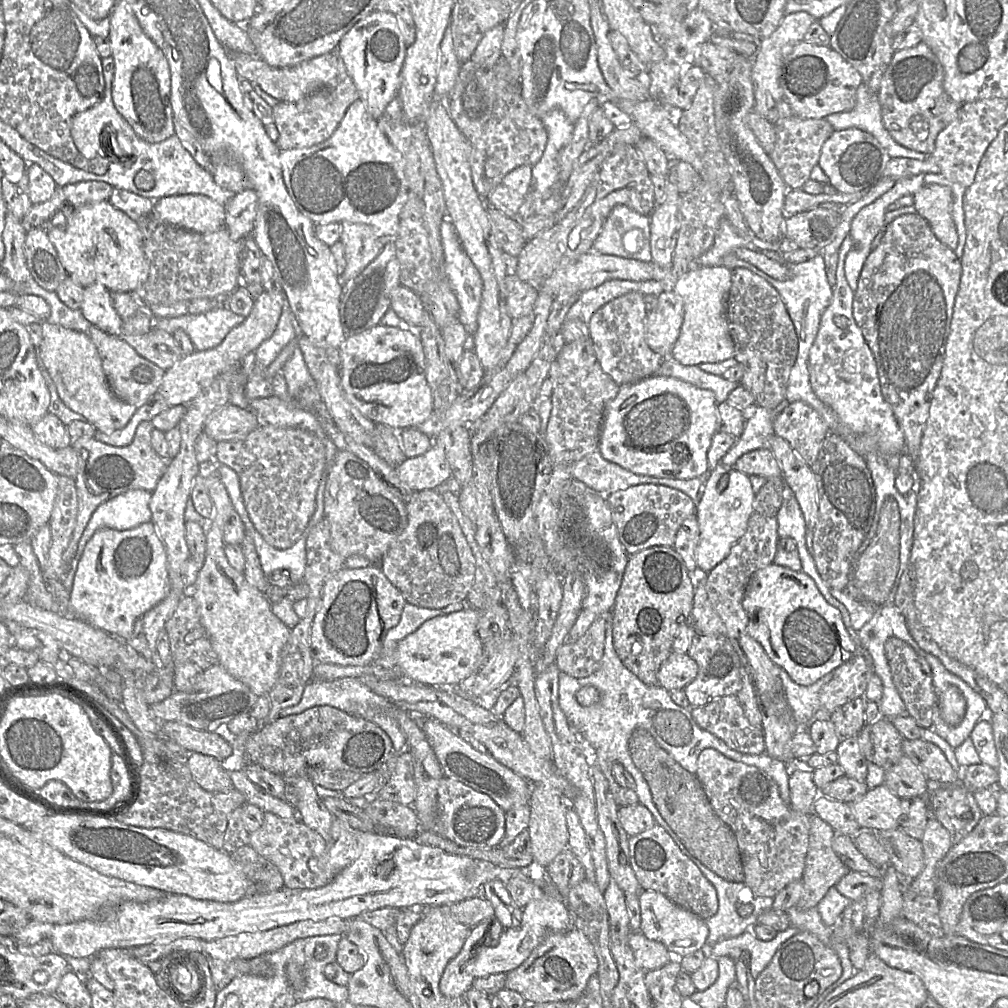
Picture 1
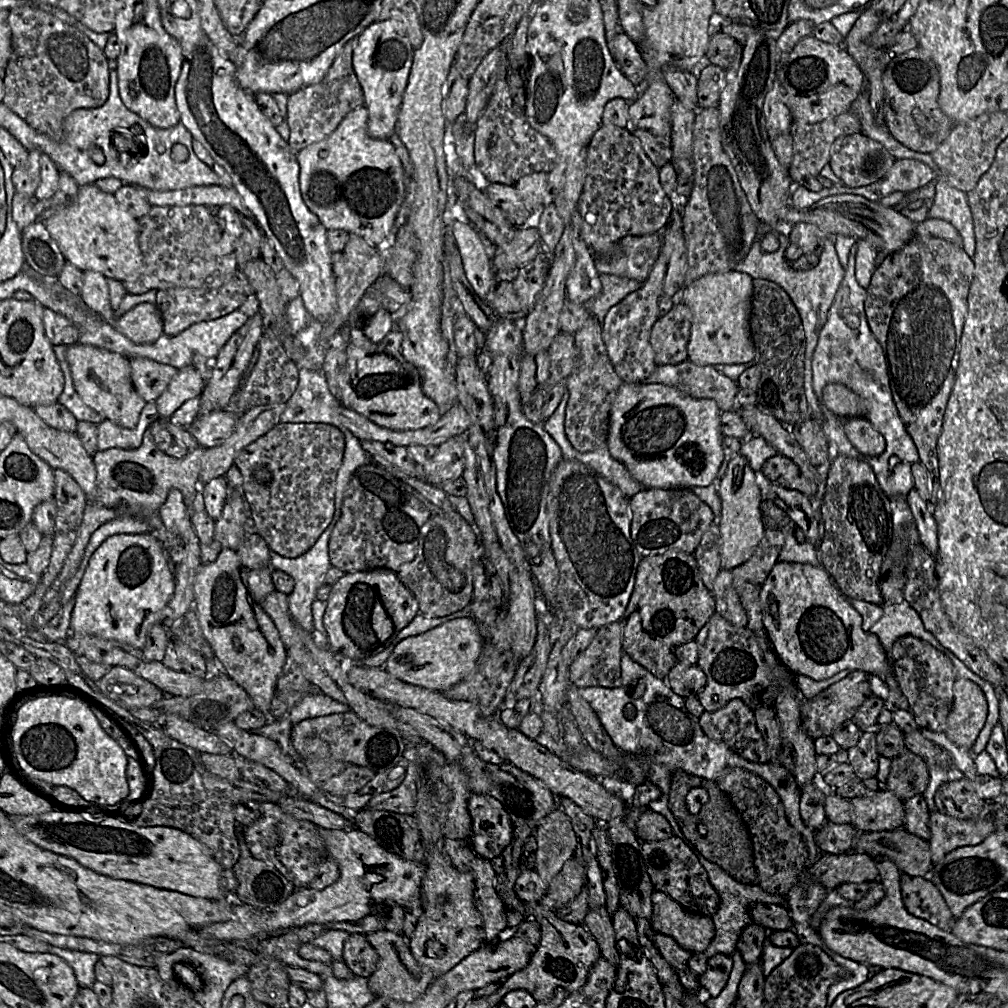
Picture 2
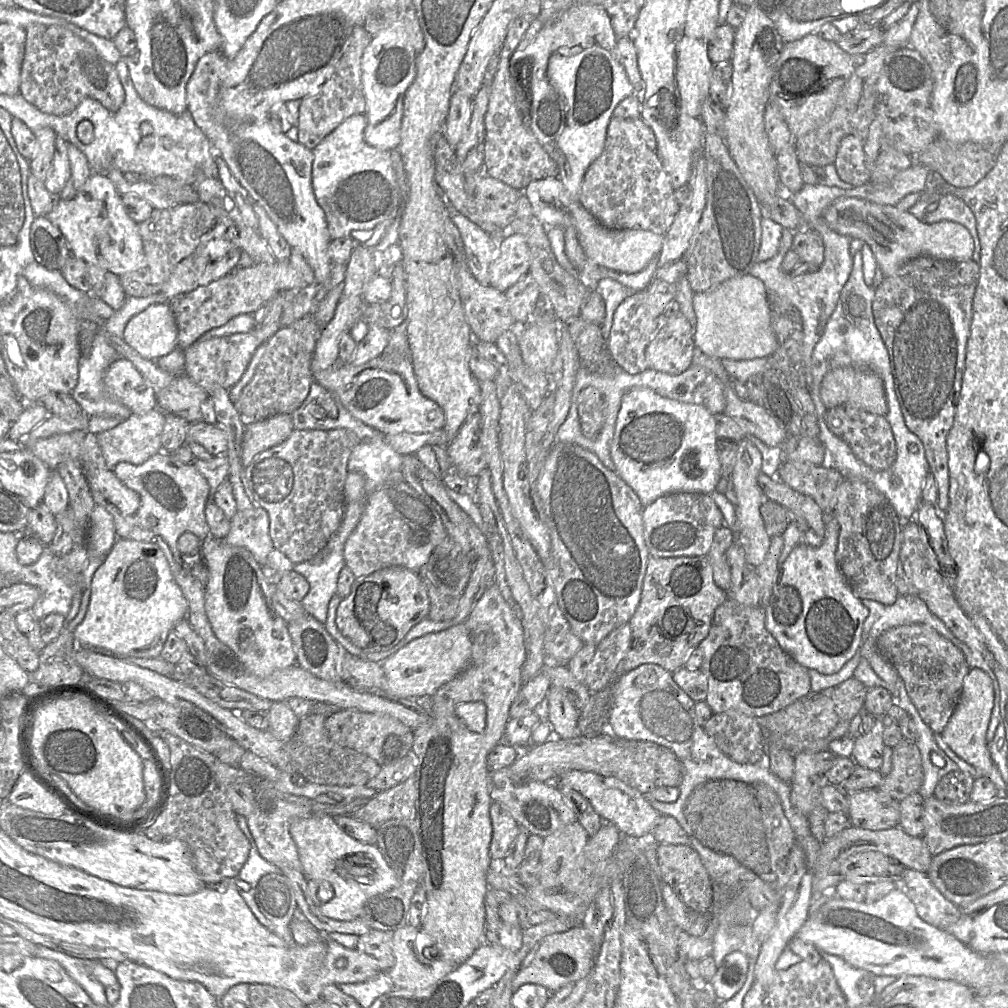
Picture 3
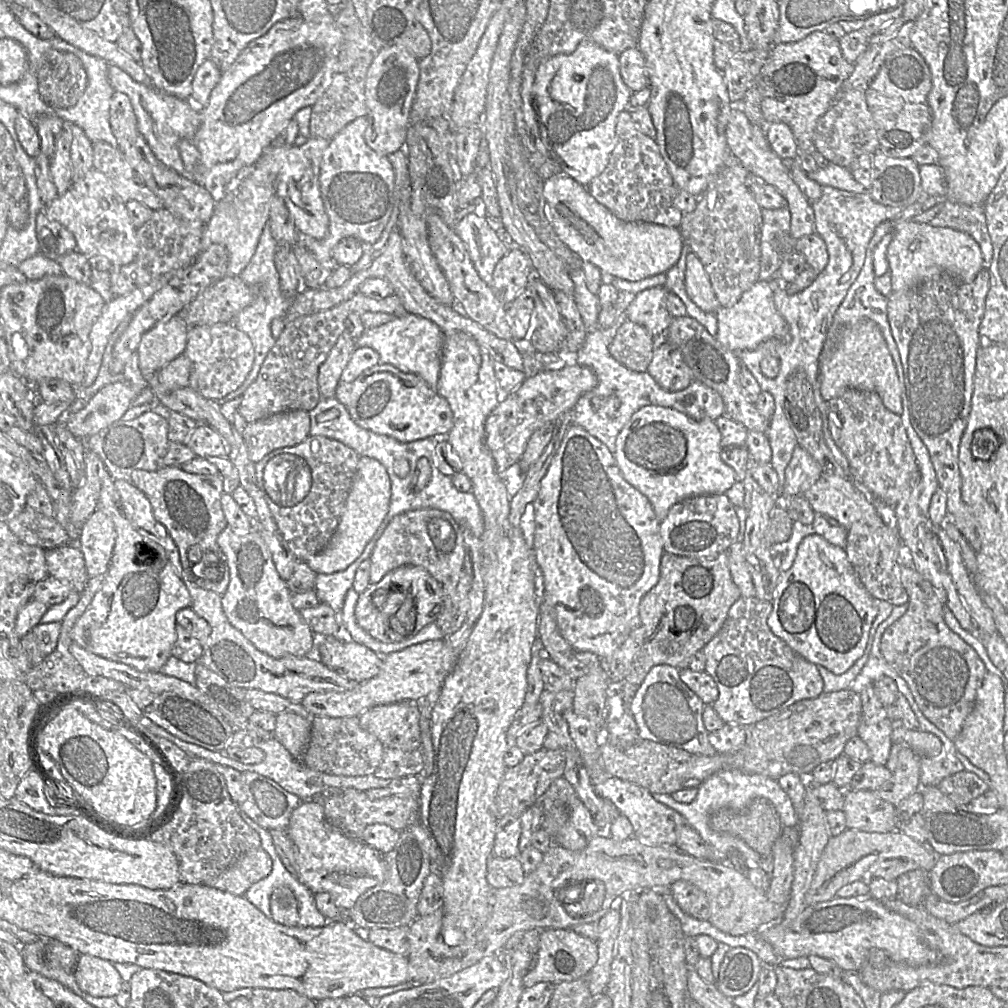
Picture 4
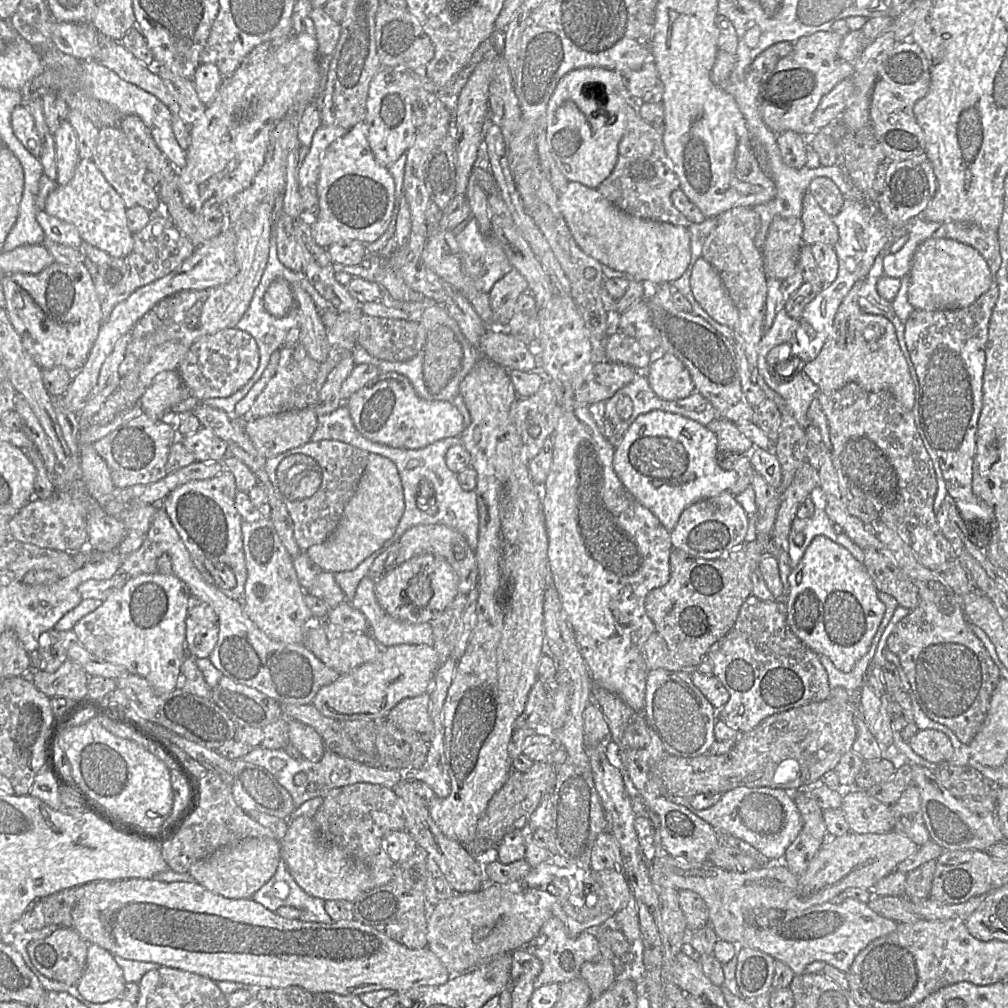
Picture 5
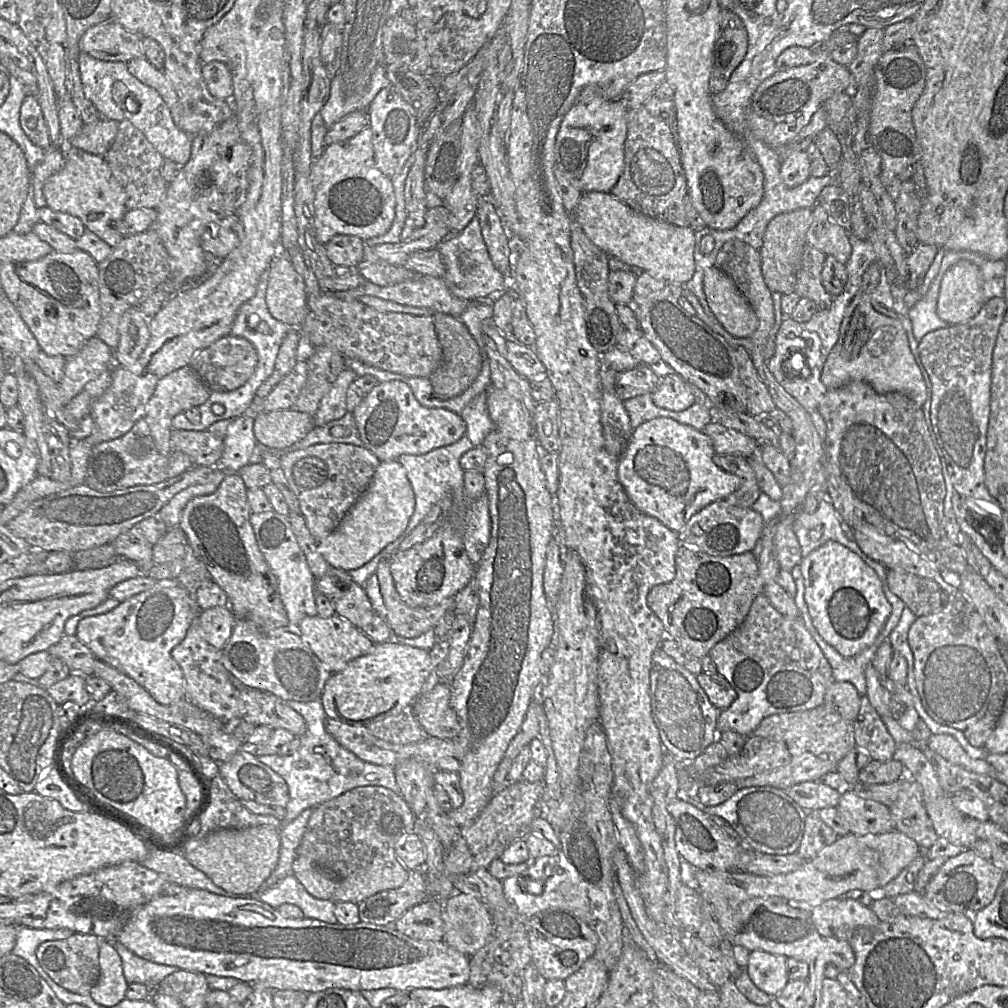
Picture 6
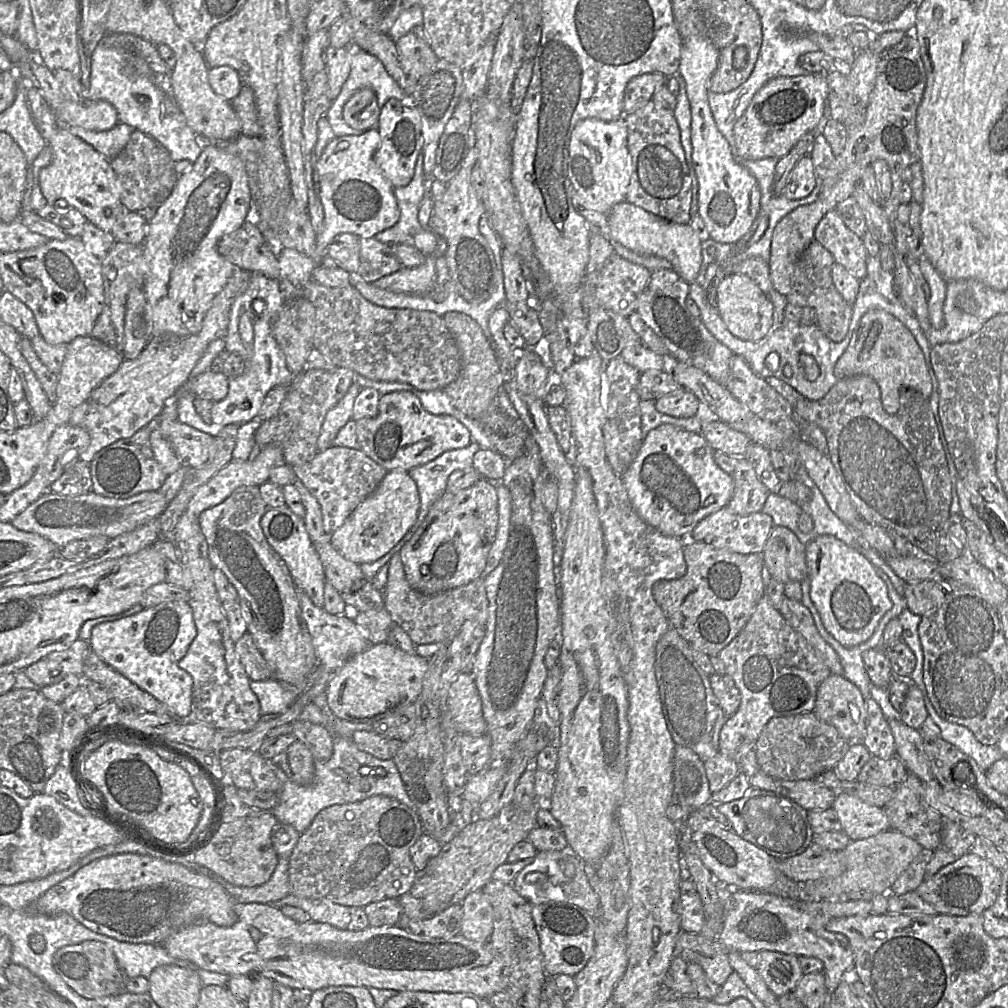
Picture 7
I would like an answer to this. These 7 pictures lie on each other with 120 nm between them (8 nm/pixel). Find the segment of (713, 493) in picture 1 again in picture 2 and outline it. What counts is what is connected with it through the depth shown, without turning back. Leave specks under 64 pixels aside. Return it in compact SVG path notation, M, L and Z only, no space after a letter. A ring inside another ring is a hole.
M740 453L730 461L718 484L718 491L722 502L718 523L721 534L721 568L732 570L752 556L765 531L760 513L762 489L757 485L757 473Z

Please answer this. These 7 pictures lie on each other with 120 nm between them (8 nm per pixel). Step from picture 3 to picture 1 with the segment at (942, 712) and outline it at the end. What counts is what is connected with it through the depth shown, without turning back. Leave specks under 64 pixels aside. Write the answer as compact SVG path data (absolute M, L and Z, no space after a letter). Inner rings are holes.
M893 637L885 643L885 653L891 669L894 685L903 700L908 715L922 728L932 728L933 711L938 697L933 687L932 670L924 657L920 656L905 641Z

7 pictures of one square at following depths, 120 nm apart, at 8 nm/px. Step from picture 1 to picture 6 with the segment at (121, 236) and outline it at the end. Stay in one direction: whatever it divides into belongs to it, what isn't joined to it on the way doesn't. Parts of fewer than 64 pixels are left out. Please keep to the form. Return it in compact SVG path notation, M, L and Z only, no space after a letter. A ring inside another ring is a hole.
M71 147L64 152L64 160L64 167L44 184L43 194L47 206L54 211L78 217L87 230L96 234L112 248L117 246L125 237L112 224L128 211L122 186L101 156Z

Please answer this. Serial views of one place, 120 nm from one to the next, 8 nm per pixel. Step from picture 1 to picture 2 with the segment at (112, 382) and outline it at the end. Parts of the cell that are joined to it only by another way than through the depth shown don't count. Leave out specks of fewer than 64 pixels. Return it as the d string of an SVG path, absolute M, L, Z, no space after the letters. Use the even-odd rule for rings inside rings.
M144 357L131 358L129 363L132 384L147 403L155 402L178 372L172 366Z

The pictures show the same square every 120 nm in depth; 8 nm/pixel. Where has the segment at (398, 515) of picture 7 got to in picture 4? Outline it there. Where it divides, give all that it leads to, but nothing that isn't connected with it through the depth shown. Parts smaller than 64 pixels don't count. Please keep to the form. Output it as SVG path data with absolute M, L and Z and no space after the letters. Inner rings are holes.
M360 456L339 523L329 543L318 553L305 558L317 574L346 569L363 553L389 510L391 482L386 468L376 459Z

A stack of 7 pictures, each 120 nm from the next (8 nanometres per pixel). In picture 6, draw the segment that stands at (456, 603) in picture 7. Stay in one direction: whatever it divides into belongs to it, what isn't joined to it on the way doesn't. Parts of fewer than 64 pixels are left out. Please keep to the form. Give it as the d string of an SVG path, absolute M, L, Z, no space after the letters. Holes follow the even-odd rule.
M391 558L382 560L375 571L386 608L385 621L392 628L394 635L416 638L433 629L446 613L453 612L454 600L448 598L431 608L409 607L395 588L390 571Z

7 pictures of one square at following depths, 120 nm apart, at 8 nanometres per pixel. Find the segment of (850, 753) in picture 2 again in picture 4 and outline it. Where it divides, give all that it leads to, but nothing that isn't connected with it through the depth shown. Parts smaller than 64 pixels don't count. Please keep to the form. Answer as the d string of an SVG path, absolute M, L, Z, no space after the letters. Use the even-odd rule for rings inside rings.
M881 717L875 723L861 723L857 735L867 744L870 751L870 761L878 765L886 765L892 747L891 721Z

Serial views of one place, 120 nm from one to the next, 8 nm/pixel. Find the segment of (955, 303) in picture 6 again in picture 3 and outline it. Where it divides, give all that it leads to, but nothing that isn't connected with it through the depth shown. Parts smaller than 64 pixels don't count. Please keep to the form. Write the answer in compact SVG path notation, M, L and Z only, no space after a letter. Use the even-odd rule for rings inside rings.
M854 197L837 198L826 208L823 217L832 230L868 244L884 277L894 275L906 262L921 255L957 261L971 260L973 257L973 239L968 229L957 222L928 224L896 206L875 204Z

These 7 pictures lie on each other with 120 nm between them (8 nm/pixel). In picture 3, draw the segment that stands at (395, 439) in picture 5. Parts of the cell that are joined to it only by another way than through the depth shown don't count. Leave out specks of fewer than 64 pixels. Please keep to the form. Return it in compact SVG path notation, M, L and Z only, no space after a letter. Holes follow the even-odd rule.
M382 353L358 366L338 360L331 367L314 372L313 377L336 395L355 418L382 433L433 432L445 426L443 409L421 393L410 357L387 357Z

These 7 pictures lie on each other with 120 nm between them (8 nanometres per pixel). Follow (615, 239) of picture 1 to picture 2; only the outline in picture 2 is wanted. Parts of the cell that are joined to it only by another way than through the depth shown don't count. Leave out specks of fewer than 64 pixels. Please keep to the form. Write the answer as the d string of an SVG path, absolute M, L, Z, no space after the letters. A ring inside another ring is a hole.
M661 232L648 234L644 236L627 235L618 241L621 248L619 258L612 260L603 260L594 255L594 264L597 272L600 274L611 274L618 277L625 277L637 280L643 283L649 275L649 272L658 258L663 244Z

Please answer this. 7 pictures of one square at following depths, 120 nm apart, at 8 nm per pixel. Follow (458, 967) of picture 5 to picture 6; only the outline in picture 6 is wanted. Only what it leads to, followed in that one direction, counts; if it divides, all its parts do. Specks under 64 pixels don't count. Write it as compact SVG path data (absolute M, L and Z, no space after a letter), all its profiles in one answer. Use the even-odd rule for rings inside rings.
M561 852L559 854L544 856L530 861L527 870L525 870L521 875L506 878L502 883L505 896L515 904L519 913L525 919L529 919L533 915L551 908L569 910L593 928L597 923L601 923L609 919L609 903L604 892L597 886L586 882L580 876L575 866L567 861ZM454 892L443 902L442 940L471 957L490 940L494 923L487 907L475 896Z

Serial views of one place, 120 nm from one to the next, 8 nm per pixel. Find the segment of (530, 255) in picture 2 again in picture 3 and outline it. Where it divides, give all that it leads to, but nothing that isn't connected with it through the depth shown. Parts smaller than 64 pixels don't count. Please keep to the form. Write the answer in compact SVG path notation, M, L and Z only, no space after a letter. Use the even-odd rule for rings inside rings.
M513 233L498 241L497 254L490 265L492 287L506 292L528 272L531 265L530 251L523 235Z

